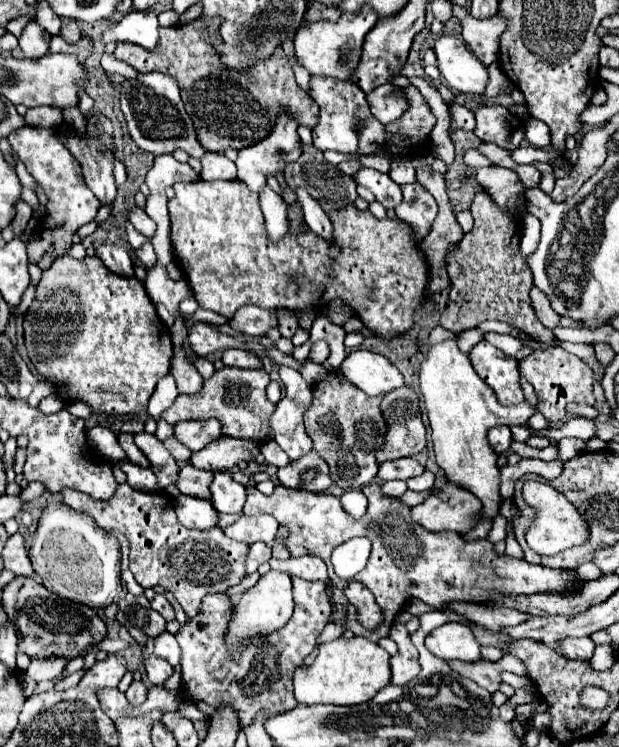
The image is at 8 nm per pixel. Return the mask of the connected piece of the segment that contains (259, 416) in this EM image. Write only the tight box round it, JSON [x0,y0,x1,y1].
[164,367,274,443]

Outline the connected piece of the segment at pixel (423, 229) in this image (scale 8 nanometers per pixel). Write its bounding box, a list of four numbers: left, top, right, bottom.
[396,183,438,241]

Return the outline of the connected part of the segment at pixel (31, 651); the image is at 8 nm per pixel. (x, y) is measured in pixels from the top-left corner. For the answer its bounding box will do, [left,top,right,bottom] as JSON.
[2,577,106,659]

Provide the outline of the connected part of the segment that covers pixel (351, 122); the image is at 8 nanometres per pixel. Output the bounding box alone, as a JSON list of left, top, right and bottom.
[310,77,372,153]

